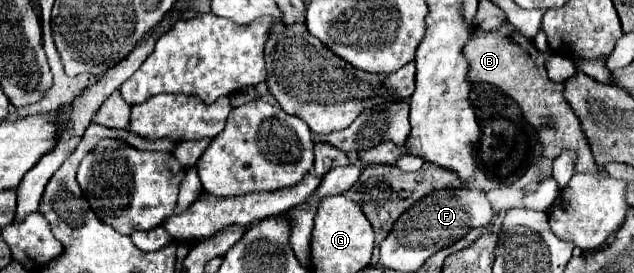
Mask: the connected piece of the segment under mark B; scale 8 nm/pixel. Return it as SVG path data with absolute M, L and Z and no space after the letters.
M504 23L496 31L472 31L472 39L464 47L464 57L468 59L468 81L470 83L490 83L504 93L508 93L522 109L524 119L538 131L542 153L550 159L560 155L562 147L574 149L578 153L576 171L594 171L596 163L580 129L578 117L572 113L570 105L562 97L564 85L556 83L546 73L548 53L540 51L532 39L520 35L516 27Z

